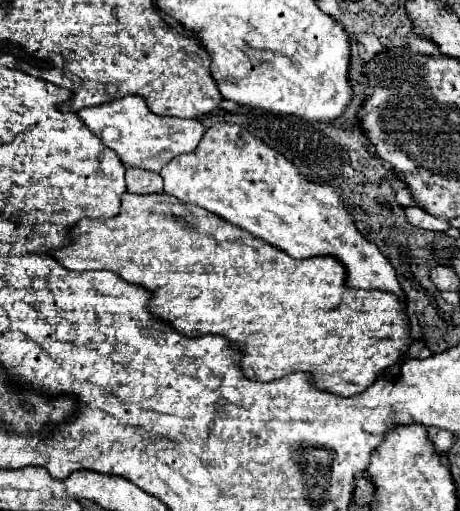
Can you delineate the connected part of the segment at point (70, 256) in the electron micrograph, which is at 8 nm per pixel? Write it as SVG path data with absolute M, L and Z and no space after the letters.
M124 194L122 196L122 206L120 206L120 214L110 218L110 220L82 220L74 232L72 232L72 244L50 252L64 268L68 270L76 270L76 272L84 272L84 270L112 270L116 272L120 278L124 278L126 282L132 284L140 284L140 286L148 286L148 290L154 292L154 300L150 304L152 312L158 318L164 318L166 322L170 322L178 332L182 332L184 336L204 336L204 334L220 334L224 338L228 338L232 344L238 344L244 348L244 358L242 358L242 368L244 374L248 378L254 380L262 380L262 382L270 382L270 380L278 380L286 374L292 372L310 372L314 376L314 382L320 390L328 390L334 392L338 396L354 396L364 392L368 386L372 386L378 376L388 370L392 364L404 360L410 354L410 348L418 342L412 336L412 326L410 326L410 318L406 314L406 306L404 300L400 300L396 294L392 292L382 292L382 290L360 290L360 288L350 288L346 284L346 268L338 258L332 256L316 256L316 258L304 258L304 260L296 260L290 258L286 252L282 252L280 248L274 248L254 236L250 236L248 232L226 224L224 220L220 220L220 216L204 210L204 208L196 208L192 204L184 204L180 202L176 196L168 196L168 194L148 194L148 196L138 196L138 194Z

